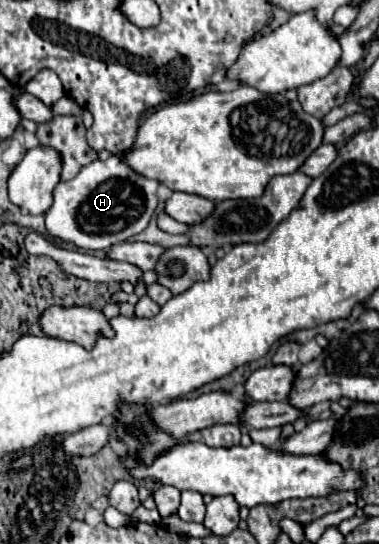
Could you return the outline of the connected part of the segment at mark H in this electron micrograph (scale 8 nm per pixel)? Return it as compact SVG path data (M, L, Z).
M111 155L105 161L97 159L81 167L81 171L73 179L61 181L55 187L53 205L45 213L47 233L61 241L73 243L81 249L107 249L111 247L111 243L121 243L123 239L129 239L147 227L157 207L157 187L159 183L151 179L143 179L141 175L135 175L135 171L131 171L131 167L127 167L119 155Z

